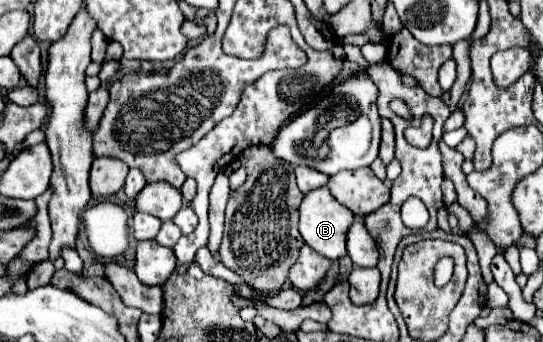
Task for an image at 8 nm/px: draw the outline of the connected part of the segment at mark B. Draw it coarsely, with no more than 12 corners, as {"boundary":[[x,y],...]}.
{"boundary":[[326,187],[300,205],[304,243],[330,261],[346,255],[354,213]]}

